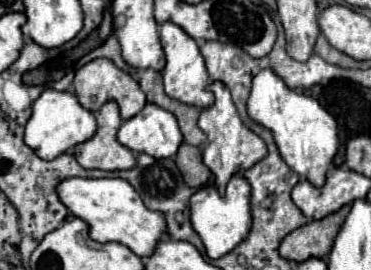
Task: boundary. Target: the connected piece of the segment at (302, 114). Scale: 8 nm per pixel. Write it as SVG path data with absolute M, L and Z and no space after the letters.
M263 69L253 79L253 89L247 101L247 113L255 123L263 125L273 133L275 145L283 161L299 177L305 177L315 187L323 187L325 173L337 153L339 139L337 121L315 99L287 89L285 83L271 69Z

